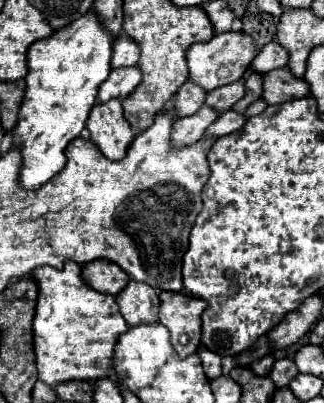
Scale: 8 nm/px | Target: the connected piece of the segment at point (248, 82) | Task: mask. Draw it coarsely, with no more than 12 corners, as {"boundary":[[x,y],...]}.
{"boundary":[[257,71],[245,79],[245,97],[233,107],[245,113],[253,101],[261,99],[263,75]]}

